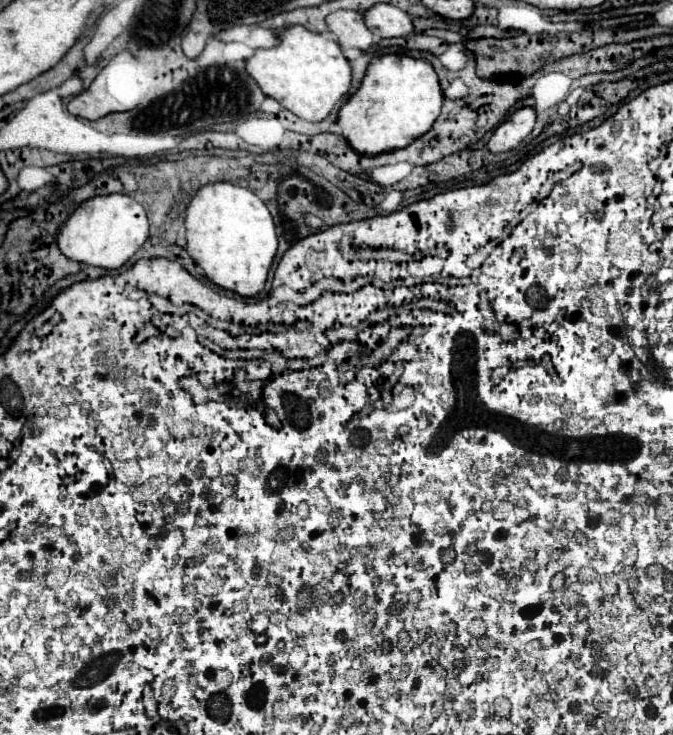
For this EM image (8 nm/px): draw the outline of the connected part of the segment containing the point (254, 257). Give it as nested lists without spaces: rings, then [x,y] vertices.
[[[233,183],[205,185],[187,207],[187,253],[211,283],[241,297],[257,297],[277,253],[277,231],[267,205],[249,189]]]

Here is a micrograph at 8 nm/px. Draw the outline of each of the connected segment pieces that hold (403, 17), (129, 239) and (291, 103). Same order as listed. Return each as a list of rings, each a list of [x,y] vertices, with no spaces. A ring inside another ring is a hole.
[[[379,3],[365,13],[365,23],[379,37],[405,37],[413,33],[413,17],[395,5]]]
[[[99,195],[87,199],[61,227],[57,245],[71,261],[101,269],[123,267],[149,239],[149,221],[145,209],[129,195]]]
[[[301,25],[279,31],[281,45],[273,49],[257,49],[247,61],[247,73],[257,81],[261,91],[277,99],[287,111],[297,117],[319,123],[339,103],[351,87],[351,65],[345,59],[339,43],[331,35],[313,33]]]

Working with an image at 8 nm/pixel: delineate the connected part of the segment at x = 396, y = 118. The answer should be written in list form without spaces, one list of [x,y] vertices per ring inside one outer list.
[[[405,55],[375,57],[355,95],[339,109],[341,135],[365,157],[409,147],[425,135],[441,113],[441,87],[437,73],[425,59]]]

